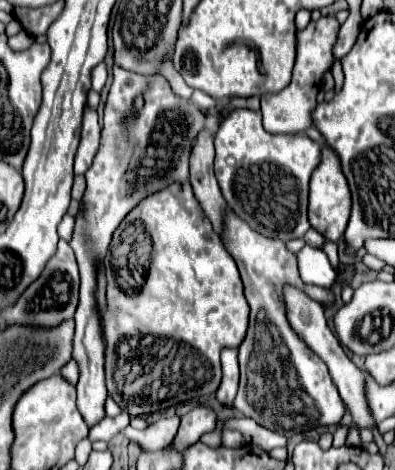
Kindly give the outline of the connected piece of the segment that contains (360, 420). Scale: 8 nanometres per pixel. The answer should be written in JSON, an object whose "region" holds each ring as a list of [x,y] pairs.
{"region":[[[286,288],[284,290],[284,298],[286,298],[286,312],[288,312],[290,326],[328,364],[330,376],[332,376],[332,380],[334,380],[334,384],[336,384],[342,400],[348,404],[348,408],[352,412],[353,423],[359,428],[373,427],[373,424],[376,423],[372,420],[369,408],[366,406],[366,398],[364,398],[364,374],[360,372],[360,368],[356,368],[352,364],[352,360],[346,356],[346,352],[342,350],[342,346],[338,344],[338,338],[332,334],[332,330],[326,324],[324,310],[320,308],[320,304],[316,304],[304,292],[298,292],[294,288]]]}

